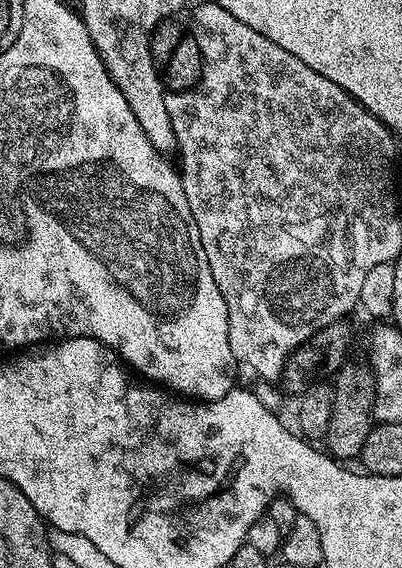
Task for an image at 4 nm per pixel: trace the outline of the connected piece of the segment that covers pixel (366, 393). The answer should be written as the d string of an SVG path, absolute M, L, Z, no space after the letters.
M346 359L332 377L333 409L331 423L327 426L327 434L323 441L329 455L341 462L353 462L360 457L363 442L367 442L367 434L375 423L372 414L377 393L377 374L374 365L353 359Z

